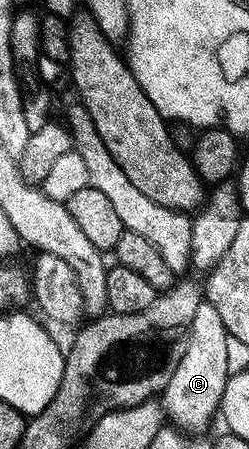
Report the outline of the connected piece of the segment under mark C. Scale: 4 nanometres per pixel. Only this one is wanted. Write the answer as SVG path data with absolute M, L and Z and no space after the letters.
M201 302L187 335L185 354L181 362L177 362L177 370L173 370L161 393L166 419L184 433L202 433L199 431L210 422L211 415L220 411L228 378L228 360L225 355L227 336L227 327L225 322L221 322L221 314L217 314L217 309L211 304Z

